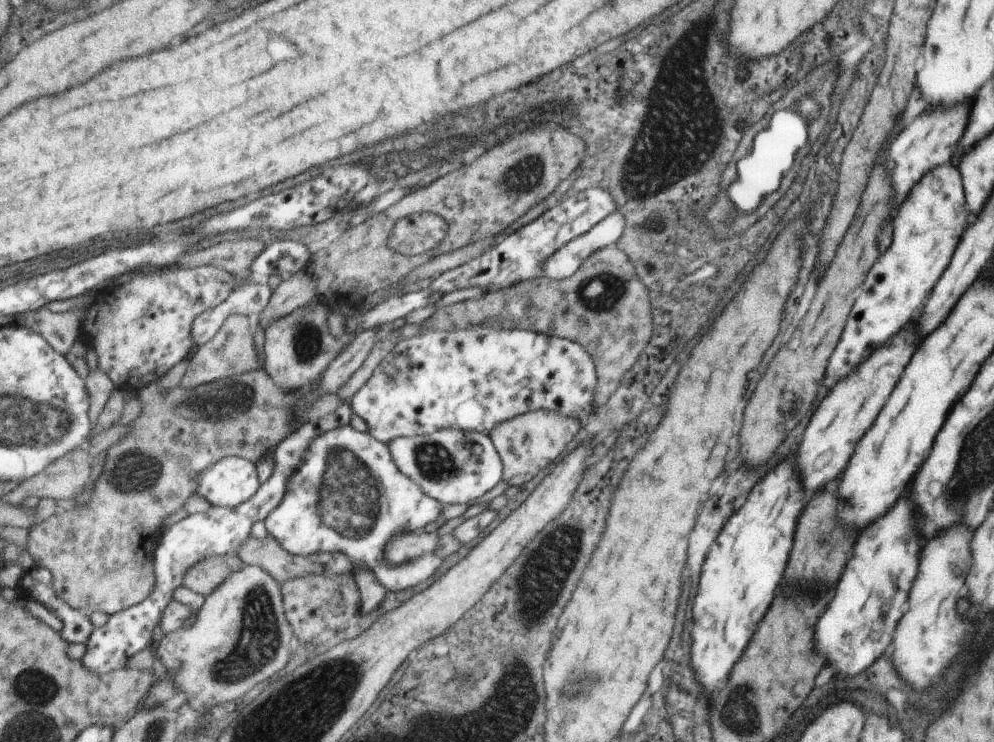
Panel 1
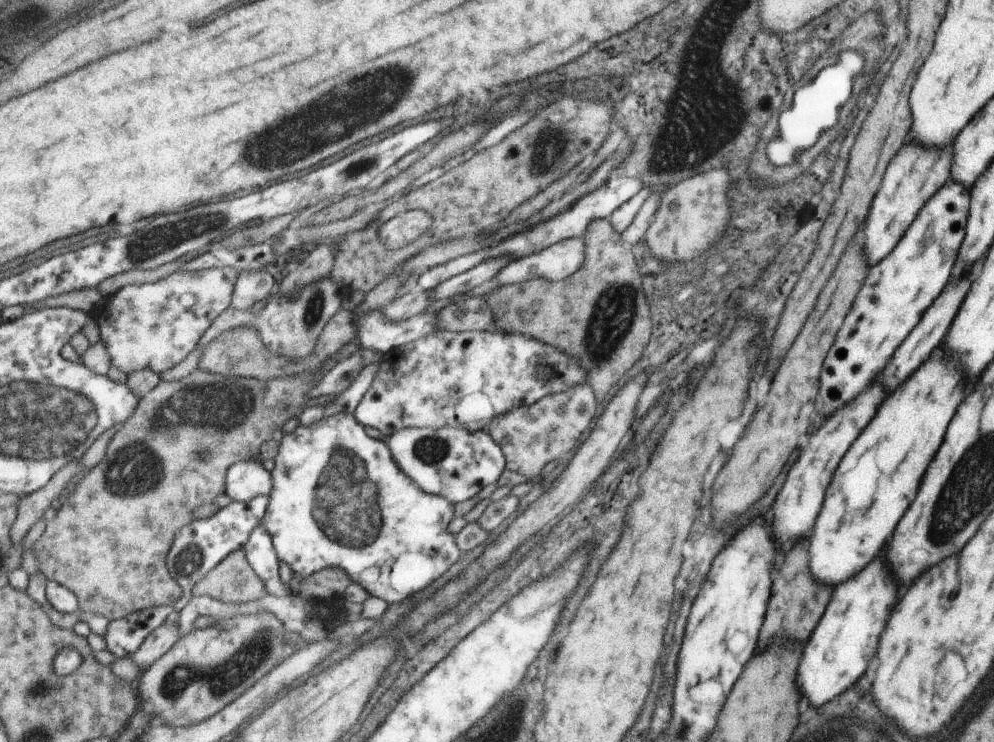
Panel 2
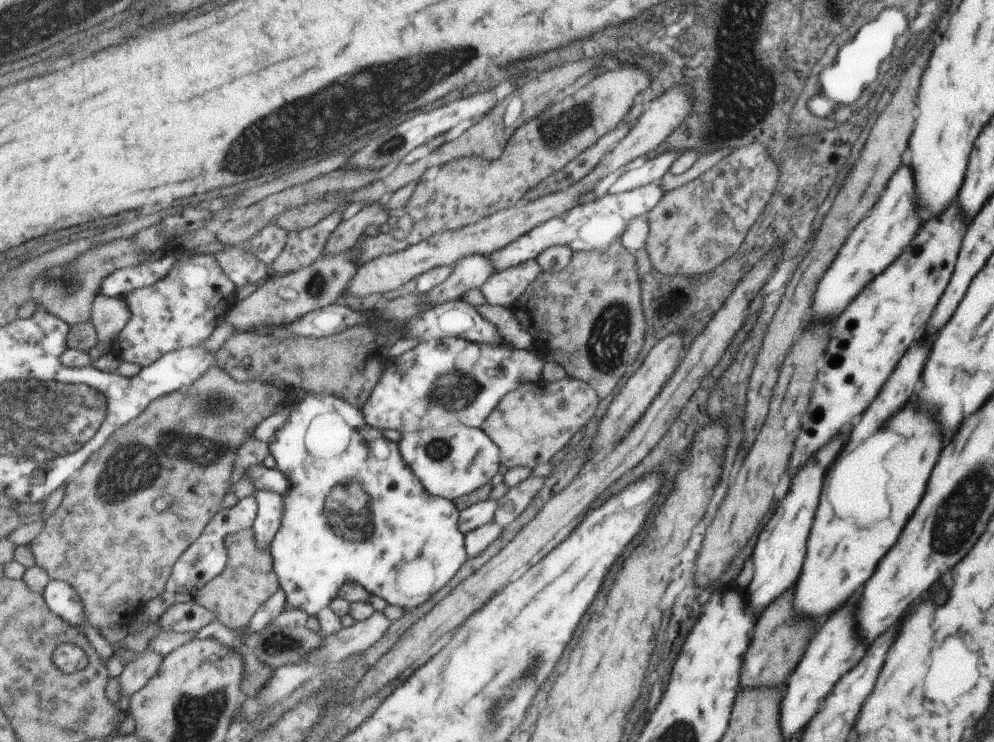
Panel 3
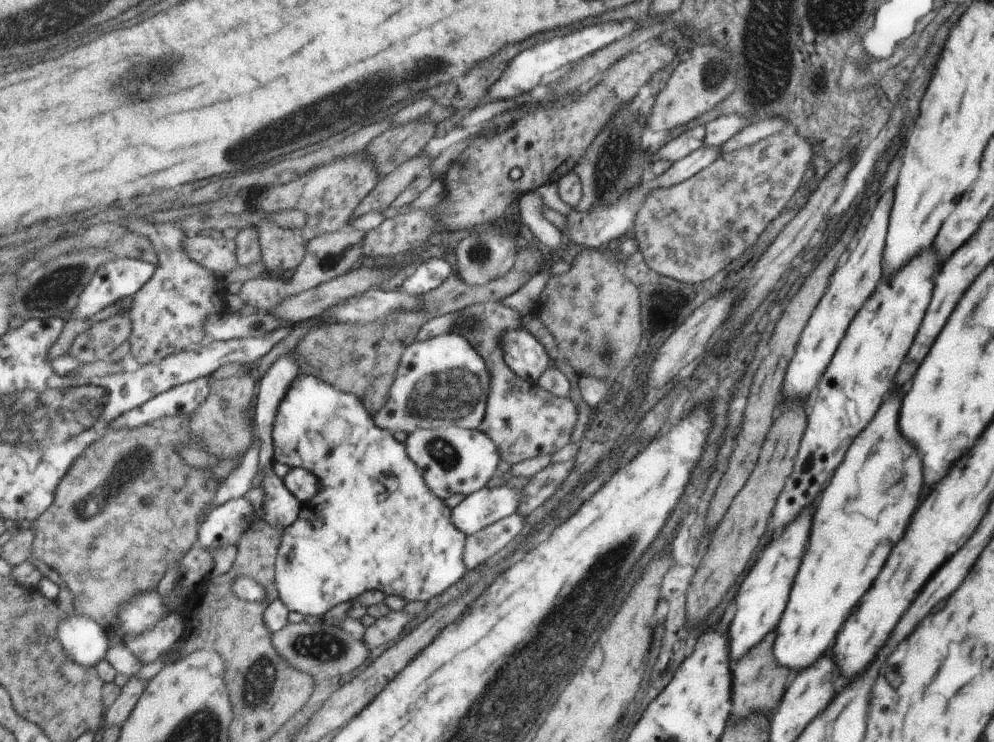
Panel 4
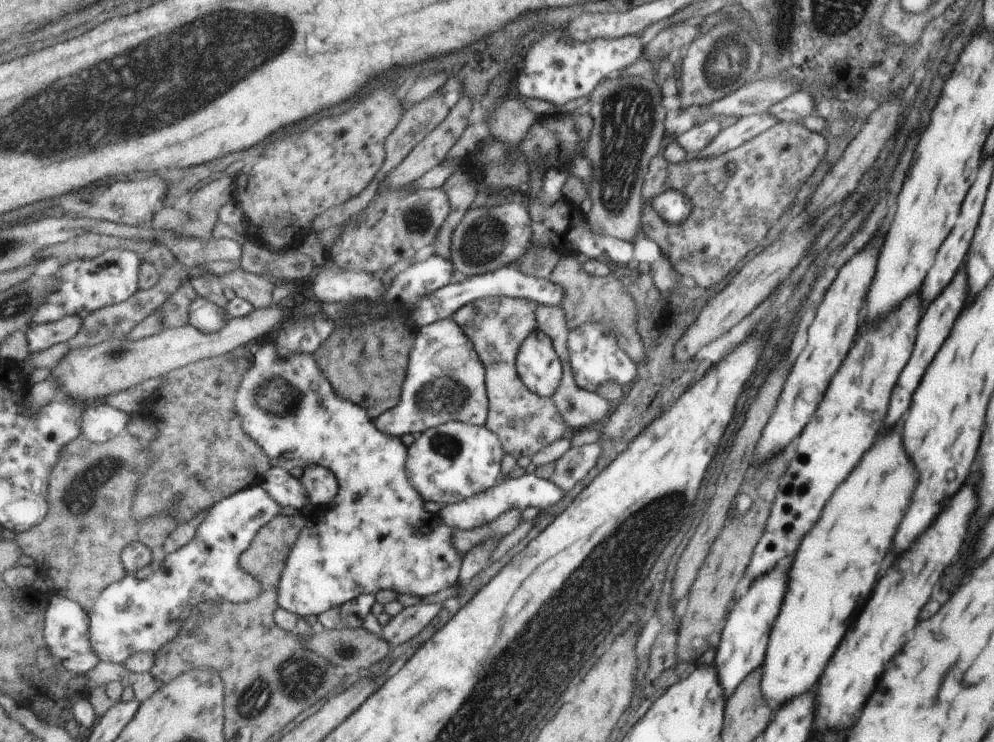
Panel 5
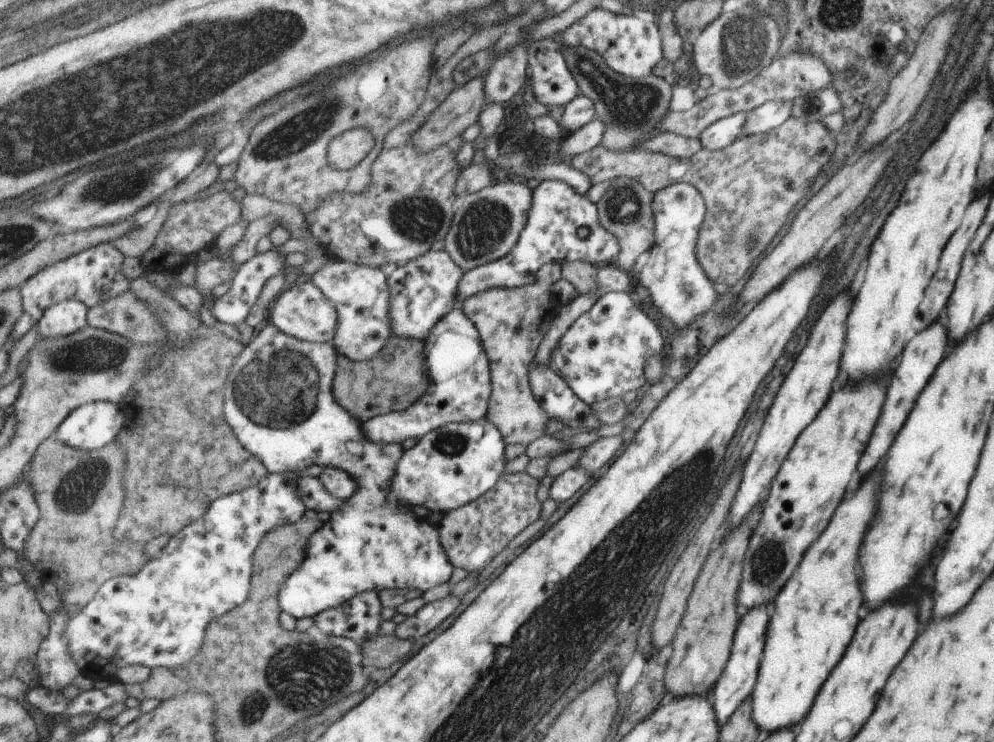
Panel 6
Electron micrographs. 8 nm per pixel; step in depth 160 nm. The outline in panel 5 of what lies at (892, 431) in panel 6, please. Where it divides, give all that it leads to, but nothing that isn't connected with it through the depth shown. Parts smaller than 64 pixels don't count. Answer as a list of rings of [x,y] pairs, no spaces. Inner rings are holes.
[[[961,270],[953,278],[953,284],[949,284],[949,288],[945,288],[945,292],[941,292],[941,296],[937,296],[937,300],[933,300],[925,308],[925,320],[921,320],[921,324],[917,324],[917,348],[913,348],[913,356],[909,356],[909,364],[905,364],[905,372],[901,372],[901,380],[897,380],[897,392],[893,392],[893,404],[889,404],[889,420],[885,420],[885,424],[891,426],[907,410],[909,400],[911,400],[911,392],[919,384],[919,378],[923,376],[923,370],[931,362],[933,354],[939,350],[941,342],[949,334],[949,328],[951,328],[953,320],[957,318],[959,310],[963,308],[965,292],[967,292],[967,282],[965,282],[965,272]]]

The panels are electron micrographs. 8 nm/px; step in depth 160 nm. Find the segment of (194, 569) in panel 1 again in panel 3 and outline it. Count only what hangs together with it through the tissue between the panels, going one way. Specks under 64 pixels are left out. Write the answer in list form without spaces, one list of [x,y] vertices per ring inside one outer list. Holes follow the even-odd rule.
[[[247,529],[227,537],[229,560],[225,570],[208,582],[199,592],[197,601],[200,605],[214,611],[227,628],[249,628],[251,618],[280,588],[272,552],[258,548],[254,530]]]

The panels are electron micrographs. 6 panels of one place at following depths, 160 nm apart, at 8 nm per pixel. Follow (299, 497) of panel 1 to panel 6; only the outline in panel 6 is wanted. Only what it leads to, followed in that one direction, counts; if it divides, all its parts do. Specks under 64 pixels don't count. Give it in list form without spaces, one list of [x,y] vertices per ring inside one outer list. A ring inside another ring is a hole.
[[[271,322],[265,326],[260,332],[257,332],[256,337],[246,345],[244,351],[237,357],[232,366],[232,372],[228,376],[226,386],[224,388],[224,413],[228,423],[233,427],[239,440],[258,458],[264,461],[264,465],[268,468],[269,473],[303,473],[305,468],[309,466],[323,465],[327,467],[335,467],[347,471],[357,483],[357,490],[352,497],[349,497],[338,511],[330,515],[330,519],[324,522],[324,525],[311,535],[306,548],[306,559],[301,563],[301,566],[293,572],[293,574],[284,582],[281,587],[279,599],[283,611],[295,616],[295,618],[315,617],[320,612],[327,611],[330,608],[337,608],[347,604],[354,596],[360,595],[365,591],[381,592],[385,589],[414,589],[419,591],[427,591],[430,588],[445,584],[450,579],[453,567],[447,561],[445,551],[439,543],[439,534],[437,533],[438,526],[431,526],[426,518],[419,518],[413,515],[411,506],[404,505],[399,501],[390,500],[392,496],[392,482],[396,476],[396,468],[400,460],[404,456],[404,450],[401,444],[389,443],[381,444],[377,441],[369,440],[362,430],[362,424],[357,417],[354,417],[345,407],[339,404],[333,392],[334,376],[338,367],[337,348],[331,343],[312,343],[302,341],[298,338],[285,334],[277,325]]]

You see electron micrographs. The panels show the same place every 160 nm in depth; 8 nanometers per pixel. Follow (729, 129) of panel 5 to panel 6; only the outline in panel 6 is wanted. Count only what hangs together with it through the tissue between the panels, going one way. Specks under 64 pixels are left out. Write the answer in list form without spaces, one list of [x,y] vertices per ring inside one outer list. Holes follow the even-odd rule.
[[[767,101],[746,113],[740,136],[756,135],[785,122],[790,116],[791,101]]]

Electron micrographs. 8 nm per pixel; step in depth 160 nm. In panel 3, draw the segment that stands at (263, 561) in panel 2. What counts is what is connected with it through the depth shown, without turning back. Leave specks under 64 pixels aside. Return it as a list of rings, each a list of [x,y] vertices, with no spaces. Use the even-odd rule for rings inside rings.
[[[255,491],[259,511],[252,529],[255,532],[258,548],[269,549],[282,525],[285,505],[283,497],[273,491]]]

